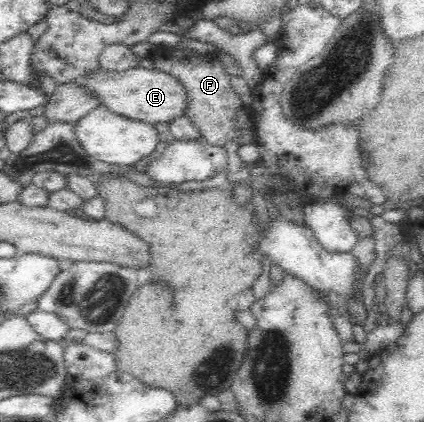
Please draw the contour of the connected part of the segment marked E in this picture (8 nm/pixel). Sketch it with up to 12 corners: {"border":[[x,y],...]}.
{"border":[[98,69],[81,83],[114,113],[154,125],[193,101],[179,77]]}

